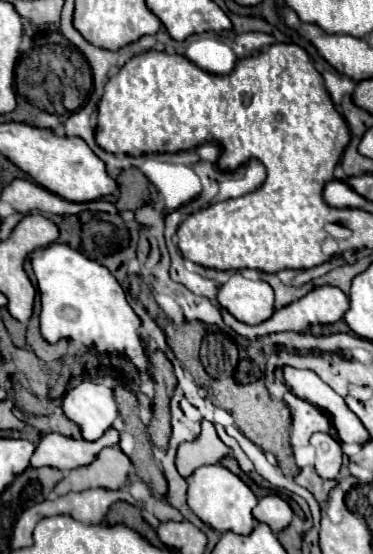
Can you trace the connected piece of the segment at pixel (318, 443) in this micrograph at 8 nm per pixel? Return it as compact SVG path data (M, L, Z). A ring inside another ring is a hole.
M314 433L310 445L316 449L316 473L324 479L336 479L342 467L342 447L328 433Z

